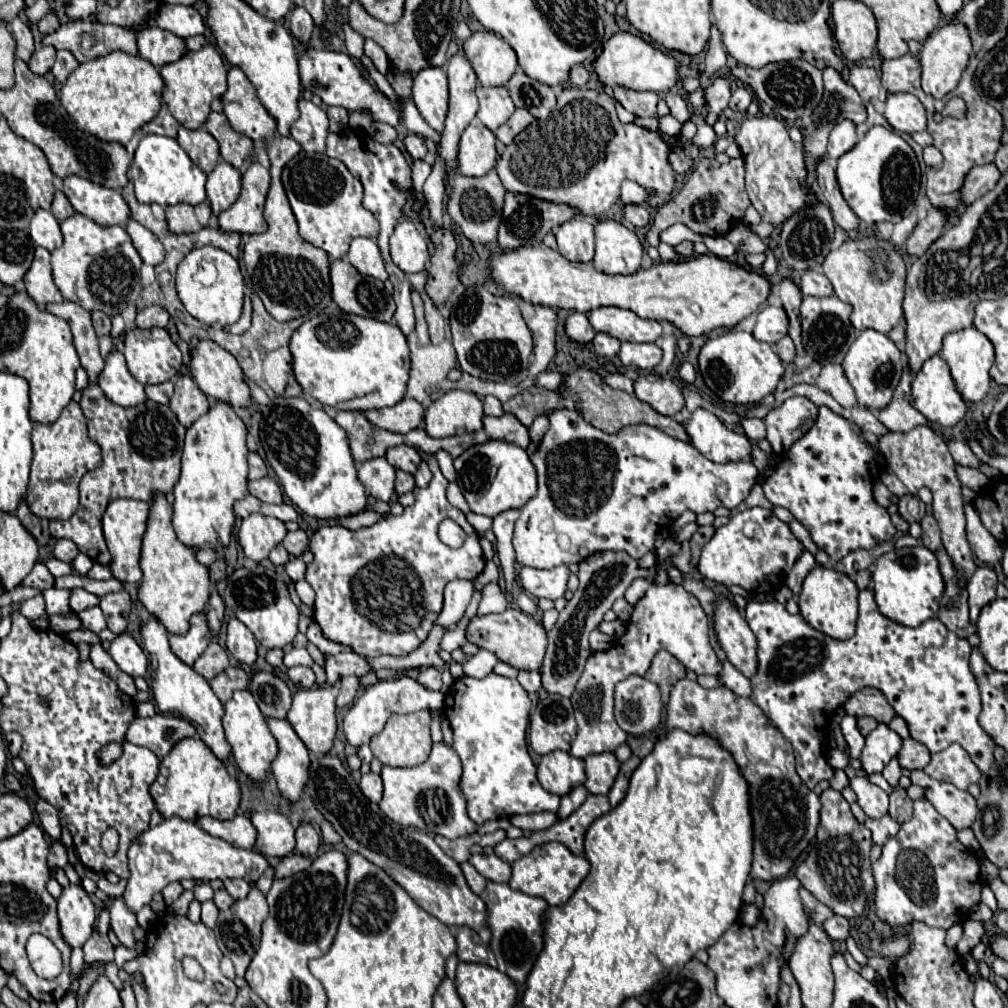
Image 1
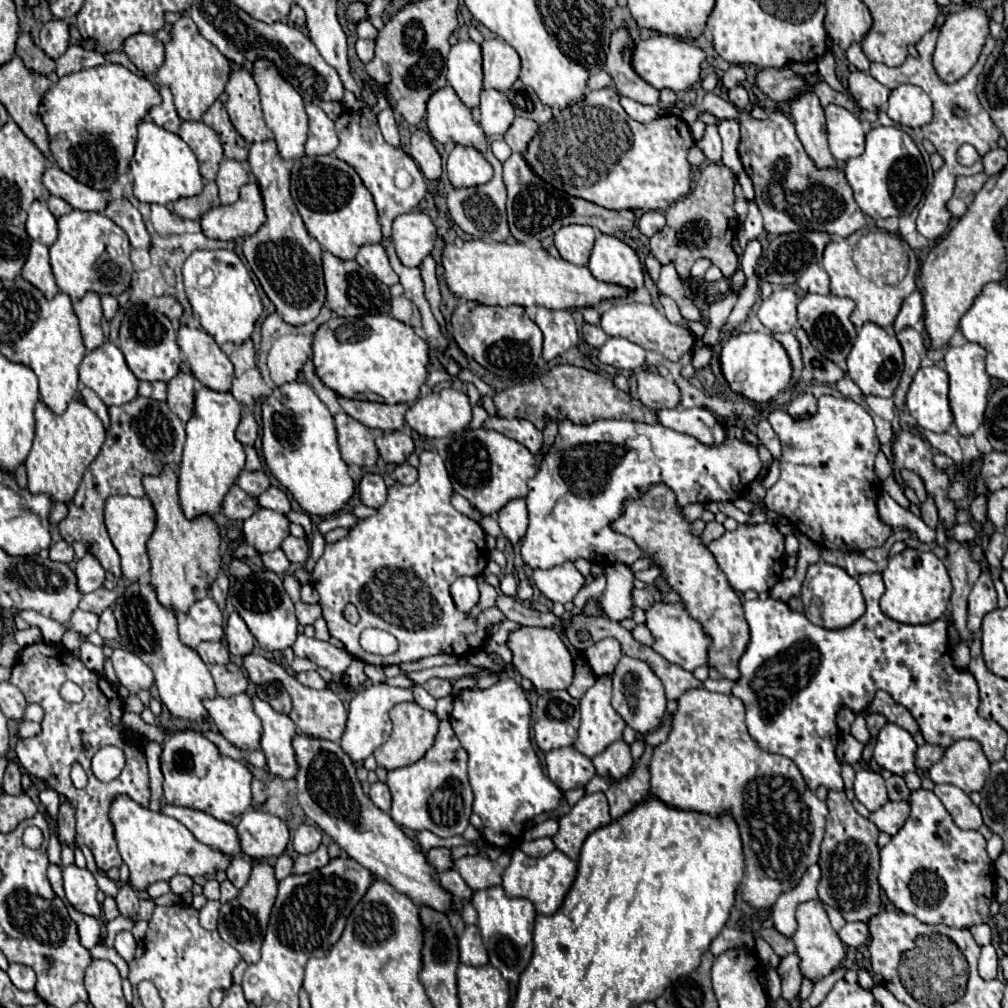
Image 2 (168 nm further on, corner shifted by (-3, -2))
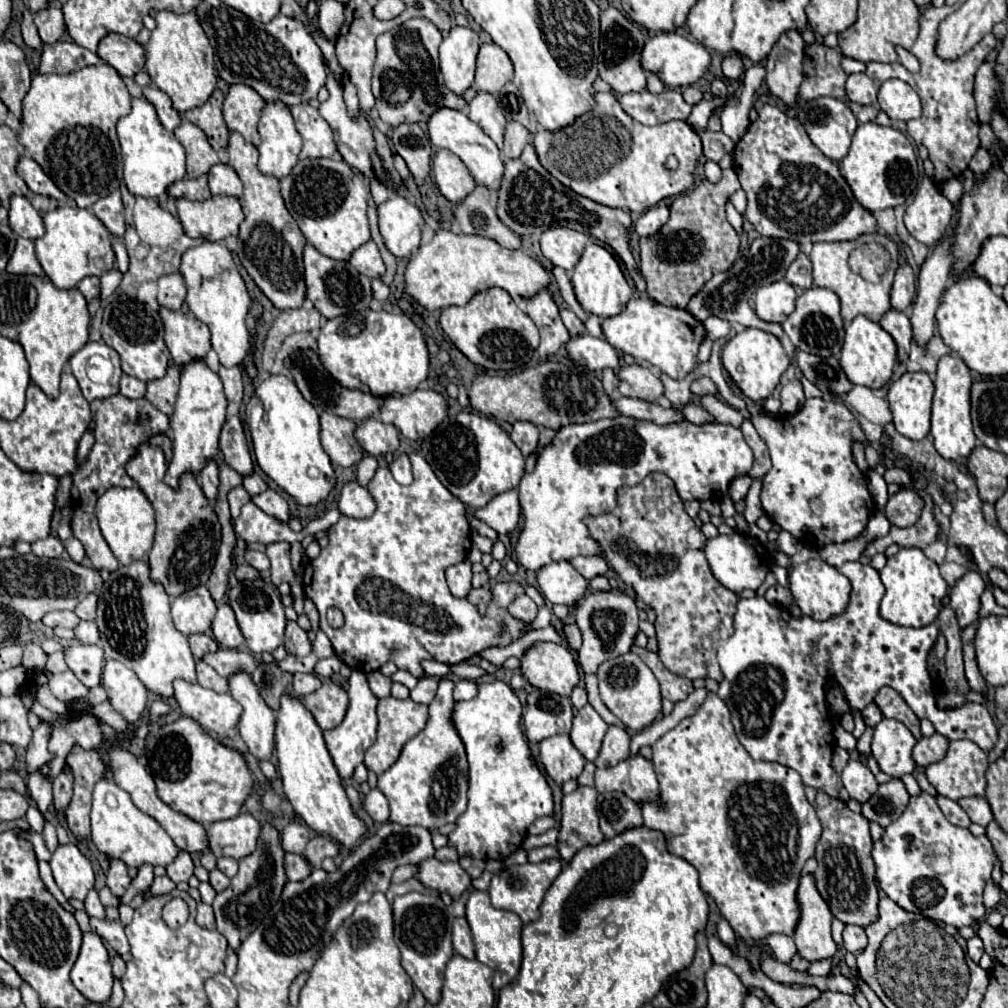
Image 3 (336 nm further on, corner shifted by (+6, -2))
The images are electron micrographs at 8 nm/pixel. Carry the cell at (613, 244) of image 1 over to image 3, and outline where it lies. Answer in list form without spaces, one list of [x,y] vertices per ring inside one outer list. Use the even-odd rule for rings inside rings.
[[[589,242],[587,248],[583,250],[575,270],[573,270],[573,286],[575,286],[575,294],[579,304],[583,306],[585,312],[601,316],[601,318],[609,318],[619,314],[625,304],[629,302],[629,298],[633,296],[631,286],[627,284],[623,270],[619,266],[619,262],[615,260],[615,256],[601,244]]]

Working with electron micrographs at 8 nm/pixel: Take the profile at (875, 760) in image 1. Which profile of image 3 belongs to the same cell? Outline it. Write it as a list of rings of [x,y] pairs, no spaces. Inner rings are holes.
[[[883,718],[875,726],[871,754],[885,774],[899,778],[903,774],[915,772],[915,762],[911,758],[913,746],[915,738],[903,722]]]

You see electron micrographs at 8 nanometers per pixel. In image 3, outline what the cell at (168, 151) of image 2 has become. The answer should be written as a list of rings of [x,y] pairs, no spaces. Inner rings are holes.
[[[133,98],[131,112],[117,122],[117,134],[121,142],[125,184],[133,196],[157,198],[165,194],[173,182],[187,176],[185,150],[181,142],[161,126],[155,108],[145,98]]]

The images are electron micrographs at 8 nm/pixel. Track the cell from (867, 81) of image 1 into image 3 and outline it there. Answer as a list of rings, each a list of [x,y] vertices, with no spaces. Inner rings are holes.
[[[849,74],[845,90],[847,90],[847,98],[851,102],[869,104],[869,106],[873,106],[877,102],[879,88],[867,74]]]

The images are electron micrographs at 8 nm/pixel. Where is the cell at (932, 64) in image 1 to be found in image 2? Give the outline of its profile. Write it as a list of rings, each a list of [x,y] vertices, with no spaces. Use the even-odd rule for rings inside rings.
[[[974,6],[974,8],[966,8],[960,12],[948,14],[946,22],[940,28],[940,36],[938,36],[936,50],[934,50],[934,68],[936,68],[938,76],[944,82],[956,82],[964,74],[968,74],[968,70],[976,64],[976,60],[982,52],[988,32],[990,32],[990,16],[982,6]]]

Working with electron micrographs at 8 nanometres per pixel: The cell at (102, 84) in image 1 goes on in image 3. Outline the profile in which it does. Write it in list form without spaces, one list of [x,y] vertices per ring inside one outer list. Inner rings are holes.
[[[95,64],[71,74],[37,74],[23,100],[23,120],[19,130],[19,142],[29,156],[45,170],[45,174],[77,202],[79,208],[93,206],[99,198],[119,188],[123,180],[121,146],[117,138],[117,120],[131,112],[131,94],[113,66]]]

